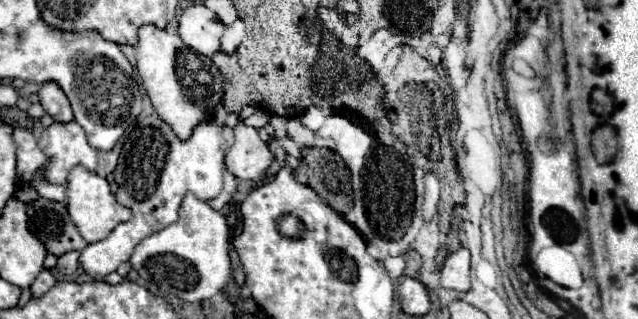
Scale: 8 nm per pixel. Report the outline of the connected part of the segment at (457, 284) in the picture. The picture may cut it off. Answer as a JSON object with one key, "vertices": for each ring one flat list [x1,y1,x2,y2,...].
{"vertices":[[459,248,449,254,441,268,441,286,457,292,467,292,471,288,471,272,469,272,471,254,467,248]]}

